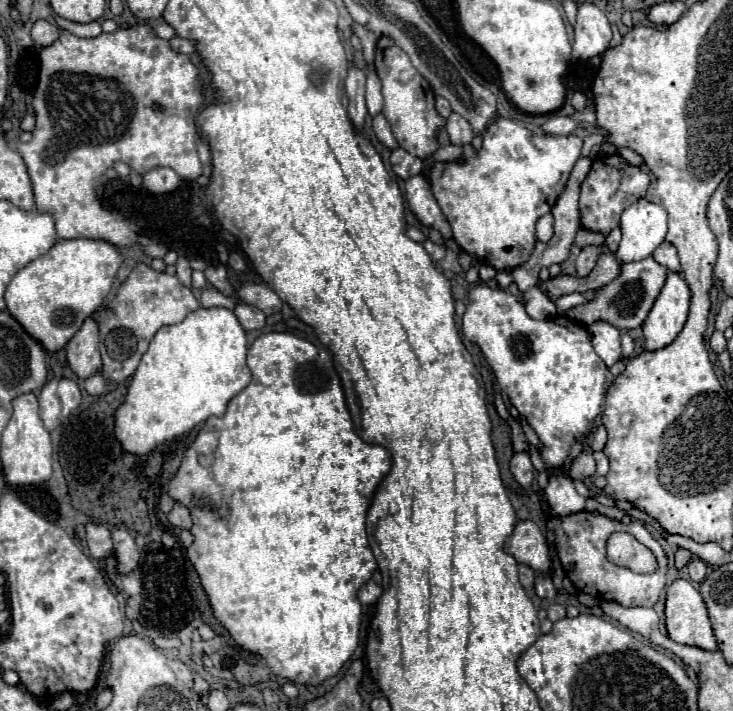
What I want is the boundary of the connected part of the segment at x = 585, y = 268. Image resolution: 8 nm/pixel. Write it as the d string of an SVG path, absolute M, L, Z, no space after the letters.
M598 246L582 248L580 256L576 258L576 272L578 272L578 276L588 276L588 272L592 272L596 260L598 260Z

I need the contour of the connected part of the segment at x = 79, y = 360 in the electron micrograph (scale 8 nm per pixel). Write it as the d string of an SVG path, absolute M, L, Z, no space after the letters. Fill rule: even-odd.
M86 318L82 328L72 336L66 346L66 358L74 374L82 380L90 378L102 368L100 358L100 330L96 320Z

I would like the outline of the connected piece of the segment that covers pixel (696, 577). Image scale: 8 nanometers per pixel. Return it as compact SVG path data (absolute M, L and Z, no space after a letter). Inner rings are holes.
M694 558L694 560L690 560L690 562L688 562L688 570L690 570L690 578L692 578L692 582L696 582L696 584L698 584L698 582L702 582L702 580L704 580L708 566L706 566L706 562L704 562L704 560Z

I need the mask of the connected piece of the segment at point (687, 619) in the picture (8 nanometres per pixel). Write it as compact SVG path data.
M674 580L666 592L666 630L678 644L714 652L716 640L700 592L688 580Z

